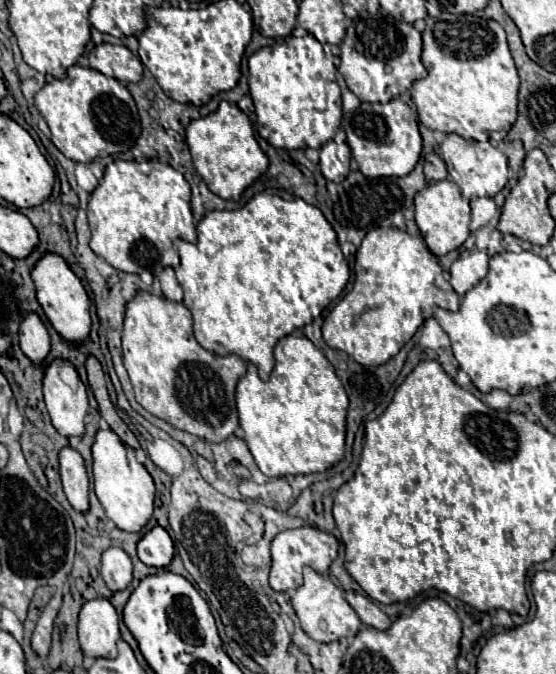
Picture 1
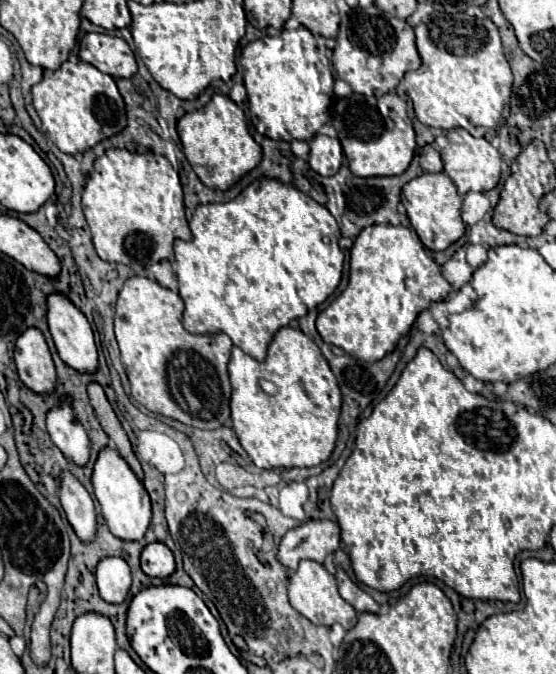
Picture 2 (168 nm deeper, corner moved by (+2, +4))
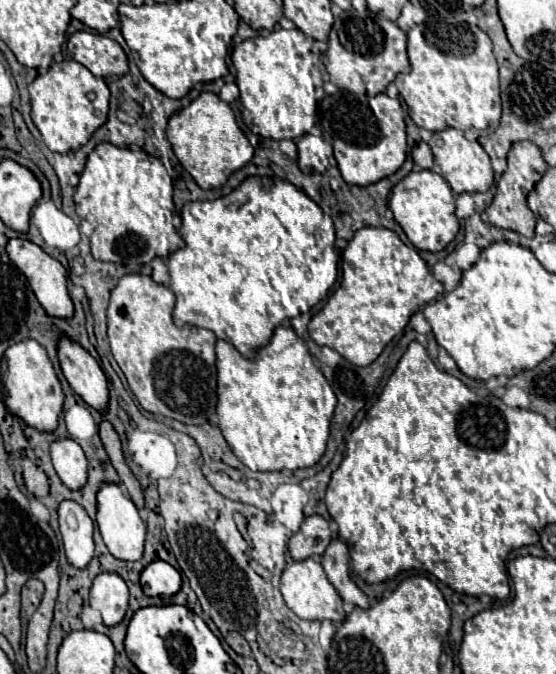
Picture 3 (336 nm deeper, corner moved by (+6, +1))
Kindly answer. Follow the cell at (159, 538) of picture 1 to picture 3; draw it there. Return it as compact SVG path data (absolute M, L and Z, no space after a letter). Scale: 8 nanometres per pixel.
M157 559L149 563L149 567L145 567L145 571L141 573L141 587L149 597L171 597L181 589L181 575L175 567Z

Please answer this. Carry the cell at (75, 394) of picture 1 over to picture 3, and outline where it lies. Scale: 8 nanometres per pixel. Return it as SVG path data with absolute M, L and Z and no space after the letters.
M59 439L51 445L51 459L65 487L77 491L87 483L87 459L73 439Z

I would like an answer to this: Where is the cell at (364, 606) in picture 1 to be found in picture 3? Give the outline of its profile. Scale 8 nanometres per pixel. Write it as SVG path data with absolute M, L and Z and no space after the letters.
M335 537L329 543L329 547L323 553L321 565L327 573L327 579L333 583L333 587L345 603L355 607L369 607L367 595L355 585L355 581L349 575L349 549L343 539Z

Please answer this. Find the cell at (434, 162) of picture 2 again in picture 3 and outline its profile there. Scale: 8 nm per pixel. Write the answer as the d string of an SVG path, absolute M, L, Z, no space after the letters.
M419 141L419 143L413 147L411 155L413 155L413 161L415 161L419 167L423 167L423 169L431 169L431 167L433 167L433 153L431 153L431 149L429 149L429 145L427 145L425 141Z

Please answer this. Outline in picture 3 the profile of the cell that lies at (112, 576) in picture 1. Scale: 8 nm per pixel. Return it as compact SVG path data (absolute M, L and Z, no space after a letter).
M97 575L91 585L89 605L103 615L107 627L115 627L123 621L129 605L129 589L119 575Z

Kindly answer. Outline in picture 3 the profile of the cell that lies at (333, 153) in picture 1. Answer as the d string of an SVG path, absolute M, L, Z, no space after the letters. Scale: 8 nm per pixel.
M307 133L297 141L297 163L303 173L323 173L329 167L331 155L331 145L321 137Z

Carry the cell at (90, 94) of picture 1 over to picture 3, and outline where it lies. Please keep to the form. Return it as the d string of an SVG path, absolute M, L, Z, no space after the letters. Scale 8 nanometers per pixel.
M75 59L53 63L45 75L39 75L31 85L31 119L41 133L43 143L57 153L75 151L89 141L95 129L107 121L109 89L103 79L89 75L87 67L81 67Z

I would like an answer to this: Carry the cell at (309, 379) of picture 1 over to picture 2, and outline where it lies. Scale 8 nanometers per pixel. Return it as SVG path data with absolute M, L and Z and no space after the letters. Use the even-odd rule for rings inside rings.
M285 326L275 334L263 362L255 362L241 348L233 348L229 376L233 386L233 430L257 468L305 468L329 460L337 440L341 390L325 356L311 338ZM259 378L271 380L277 386L277 394L263 394L257 384Z

